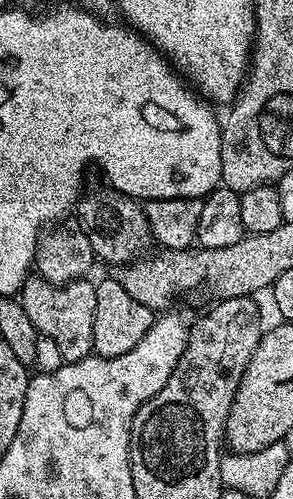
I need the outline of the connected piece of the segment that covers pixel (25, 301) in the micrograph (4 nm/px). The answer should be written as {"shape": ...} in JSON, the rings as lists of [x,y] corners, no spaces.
{"shape":[[[36,274],[24,281],[24,286],[18,293],[20,305],[26,310],[26,318],[34,322],[39,335],[54,341],[62,358],[70,364],[93,355],[96,284],[90,281],[91,279],[85,278],[58,285],[51,284]]]}

